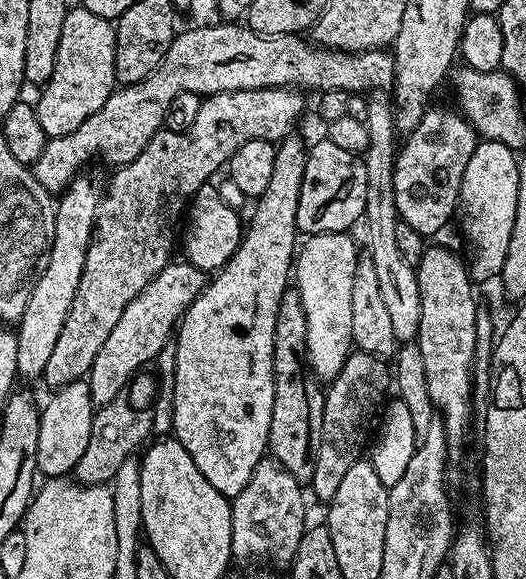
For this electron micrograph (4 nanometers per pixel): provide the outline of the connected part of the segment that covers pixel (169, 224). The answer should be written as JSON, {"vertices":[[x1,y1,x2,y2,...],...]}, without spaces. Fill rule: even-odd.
{"vertices":[[284,87,282,89,242,89,241,91,229,91,228,93,215,93,212,97,203,100,201,111,197,111,197,120,194,121,193,127,189,127,189,131,178,133,177,131,169,131,165,128,160,129,158,133,153,135,153,139,149,139,145,151,141,151,141,155,137,155,137,159,133,159,127,165,118,166,112,172,115,174,112,175,107,189,105,185,105,192,99,198,99,206,95,212,95,226,91,232,91,242,85,255,85,267,81,271,81,283,77,283,77,295,73,295,73,307,69,307,69,315,65,315,65,327,61,327,61,336,57,338,57,344,53,346,51,358,49,358,49,363,46,365,41,378,42,384,45,383,48,385,48,390,54,391,74,381,82,381,90,374,93,359,97,359,97,351,101,351,101,347,105,343,105,338,112,333,117,319,121,319,121,311,125,311,125,307,129,307,129,303,133,303,133,299,137,299,137,295,141,295,141,291,145,291,145,287,149,287,151,280,172,260,173,254,171,252,174,249,176,252,177,249,177,226,184,216,191,197,201,186,208,184,212,180,211,176,222,165,224,168,230,162,232,155,237,151,237,147,241,147,241,143,249,143,249,139,265,139,266,141,278,143,284,137,288,136,294,130,291,128,294,127,295,120,303,113,302,96,304,97,302,92,296,91,291,87]]}

